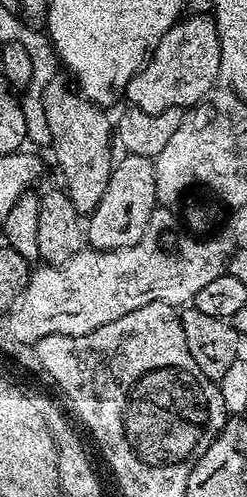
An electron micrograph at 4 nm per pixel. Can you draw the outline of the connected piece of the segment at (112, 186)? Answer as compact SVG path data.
M127 152L113 161L104 198L84 224L86 244L99 252L131 248L147 239L150 224L155 223L154 210L159 207L156 194L156 170L149 156Z

